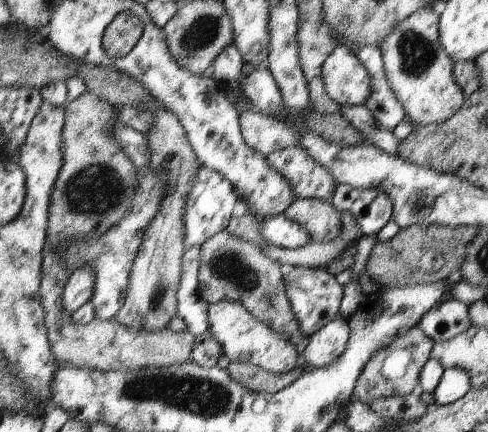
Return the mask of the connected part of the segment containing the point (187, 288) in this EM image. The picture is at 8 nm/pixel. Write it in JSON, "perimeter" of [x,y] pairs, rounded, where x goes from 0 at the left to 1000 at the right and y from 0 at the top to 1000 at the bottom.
{"perimeter":[[[406,567],[381,574],[373,595],[371,650],[363,676],[363,727],[400,780],[428,764],[428,701],[408,683],[406,671],[408,583]]]}

